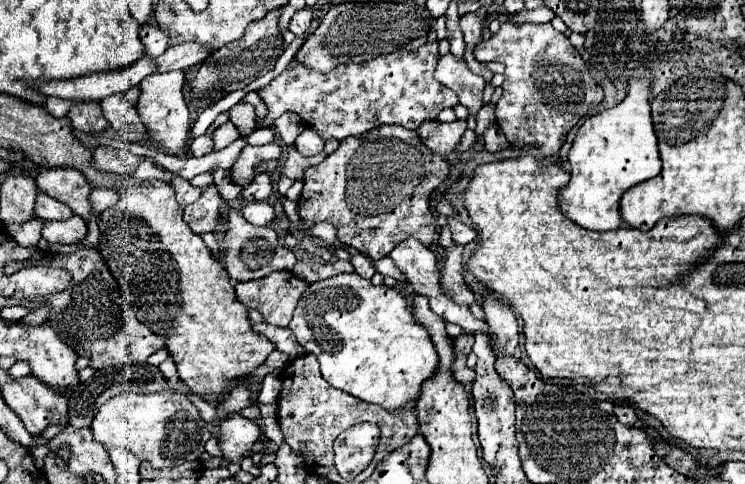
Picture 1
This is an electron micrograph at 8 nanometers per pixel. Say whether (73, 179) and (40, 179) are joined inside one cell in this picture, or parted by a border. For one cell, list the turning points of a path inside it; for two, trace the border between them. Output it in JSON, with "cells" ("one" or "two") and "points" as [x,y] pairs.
{"cells":"one","points":[[57,184]]}

